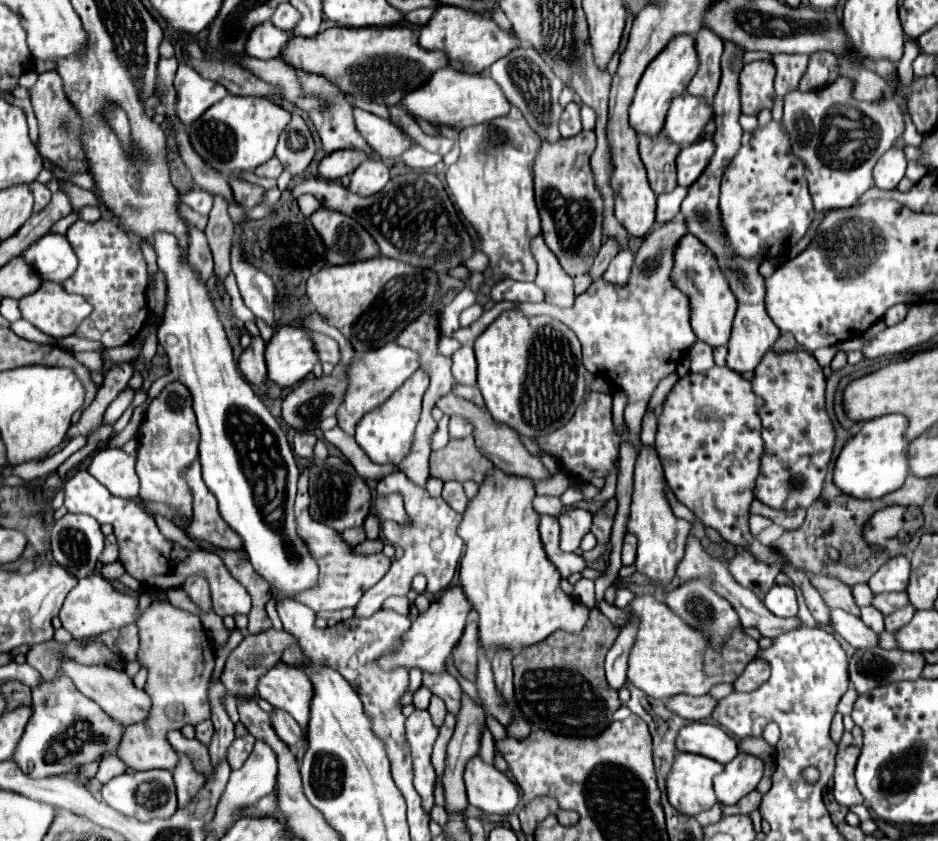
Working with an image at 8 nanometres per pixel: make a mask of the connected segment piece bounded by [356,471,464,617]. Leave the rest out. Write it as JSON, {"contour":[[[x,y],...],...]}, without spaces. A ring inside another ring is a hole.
{"contour":[[[402,471],[384,477],[378,483],[376,491],[380,497],[386,497],[390,493],[400,493],[412,523],[406,527],[400,527],[398,523],[392,523],[392,521],[382,523],[384,539],[388,539],[392,545],[402,547],[404,557],[396,559],[390,565],[388,573],[364,593],[364,597],[356,605],[356,617],[370,617],[380,609],[384,599],[390,595],[408,595],[412,579],[418,573],[422,573],[428,579],[428,593],[438,593],[446,589],[454,577],[454,567],[458,567],[464,551],[464,541],[456,533],[456,527],[462,521],[462,515],[456,513],[442,497],[430,497],[426,489],[420,489],[420,485],[412,485],[412,481],[408,481],[408,477],[404,477]]]}

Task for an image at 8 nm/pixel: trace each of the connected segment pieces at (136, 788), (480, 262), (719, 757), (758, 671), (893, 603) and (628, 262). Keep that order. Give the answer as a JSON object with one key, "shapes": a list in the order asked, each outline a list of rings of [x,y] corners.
{"shapes":[[[[136,771],[136,773],[122,773],[114,777],[110,783],[102,787],[102,799],[118,809],[120,813],[128,817],[138,817],[138,819],[150,819],[150,817],[170,817],[176,811],[176,789],[172,781],[172,771]]],[[[476,251],[474,257],[466,261],[466,267],[468,267],[470,271],[480,271],[480,273],[482,273],[482,271],[488,267],[488,257],[486,257],[482,251]]],[[[688,723],[682,727],[676,747],[678,751],[704,755],[718,763],[728,763],[738,755],[736,739],[730,737],[722,727],[710,723]]],[[[756,657],[746,671],[734,681],[736,691],[754,691],[758,689],[764,681],[768,681],[770,677],[770,669],[768,669],[768,661],[764,661],[762,657]]],[[[900,591],[900,593],[880,593],[880,595],[874,597],[872,605],[878,611],[882,611],[882,615],[890,615],[896,609],[902,609],[904,605],[910,605],[910,599],[908,599],[906,591]]],[[[622,249],[608,265],[602,279],[606,279],[608,283],[614,283],[614,285],[626,285],[630,271],[632,271],[632,257],[634,255],[628,249]]]]}

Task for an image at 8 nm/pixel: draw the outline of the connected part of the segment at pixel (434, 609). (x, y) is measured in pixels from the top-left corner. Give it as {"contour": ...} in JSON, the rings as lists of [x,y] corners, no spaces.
{"contour":[[[458,585],[450,587],[448,591],[444,591],[444,595],[438,601],[430,605],[430,609],[424,615],[418,615],[418,619],[412,621],[410,631],[402,639],[400,651],[384,657],[380,661],[380,667],[392,669],[392,667],[402,665],[408,669],[420,667],[422,671],[430,671],[430,673],[444,671],[444,661],[452,653],[454,645],[460,641],[470,609],[472,609],[472,603],[468,601],[468,597],[464,597],[464,591]]]}

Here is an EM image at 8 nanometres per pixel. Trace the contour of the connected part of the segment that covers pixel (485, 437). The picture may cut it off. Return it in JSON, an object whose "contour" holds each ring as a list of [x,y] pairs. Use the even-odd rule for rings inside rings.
{"contour":[[[444,395],[442,399],[438,399],[436,407],[440,407],[440,409],[444,411],[444,415],[448,415],[448,417],[460,415],[460,417],[472,421],[476,447],[480,449],[480,453],[482,453],[484,457],[488,457],[488,459],[490,459],[496,467],[500,467],[504,473],[530,477],[530,479],[534,479],[534,481],[540,481],[540,479],[548,479],[548,477],[550,477],[550,473],[546,471],[546,467],[542,465],[542,461],[526,451],[526,447],[522,445],[518,433],[516,433],[514,429],[508,429],[508,425],[496,425],[496,421],[492,421],[492,415],[490,415],[484,407],[478,407],[476,403],[466,401],[466,399],[462,399],[462,397],[456,397],[456,395]]]}

